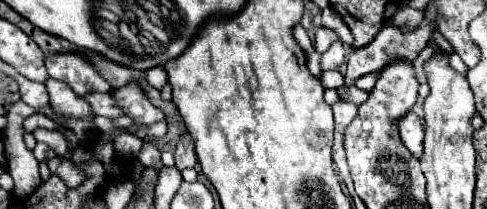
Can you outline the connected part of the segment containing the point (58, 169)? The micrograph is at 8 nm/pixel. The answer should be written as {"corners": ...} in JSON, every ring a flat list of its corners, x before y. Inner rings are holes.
{"corners":[[55,157,55,159,49,159,47,163,49,163,51,173,59,175,67,185,71,185,71,187,81,185,81,171,75,169,75,165,69,163,67,159,59,159,59,157]]}

